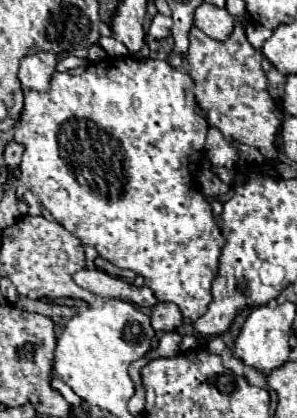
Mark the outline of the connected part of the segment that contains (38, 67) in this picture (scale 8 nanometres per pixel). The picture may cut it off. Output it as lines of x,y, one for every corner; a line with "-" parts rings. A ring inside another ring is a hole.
38,52
34,56
26,56
20,62
18,78
24,88
44,92
50,86
54,70
56,70
56,56
52,52

